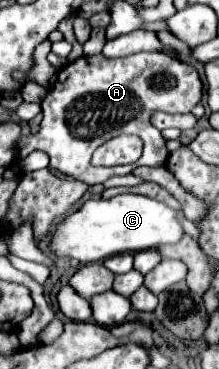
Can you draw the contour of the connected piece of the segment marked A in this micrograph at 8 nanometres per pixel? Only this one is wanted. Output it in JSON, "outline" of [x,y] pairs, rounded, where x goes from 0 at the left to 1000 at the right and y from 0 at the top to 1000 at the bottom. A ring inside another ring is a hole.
{"outline":[[[644,138],[553,160],[489,160],[470,149],[425,149],[406,160],[361,154],[269,192],[251,230],[215,247],[215,263],[187,279],[187,350],[87,382],[87,425],[196,409],[224,420],[224,447],[242,458],[397,501],[479,496],[516,474],[580,474],[635,450],[735,453],[763,436],[772,404],[753,398],[753,377],[726,350],[680,333],[689,306],[872,306],[872,295],[918,274],[918,252],[927,225],[890,182],[817,160],[781,160],[753,144]],[[553,360],[644,366],[662,388],[644,442],[521,453],[416,447],[425,409]]]}

